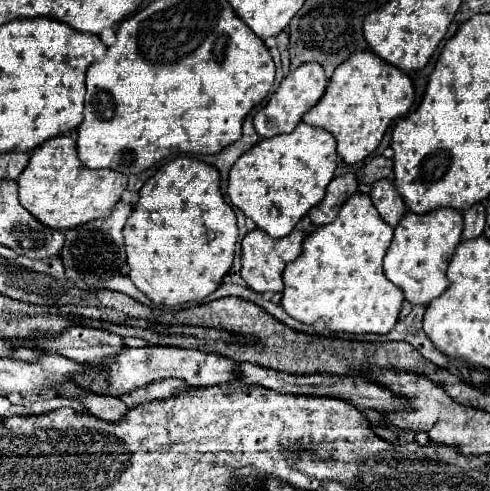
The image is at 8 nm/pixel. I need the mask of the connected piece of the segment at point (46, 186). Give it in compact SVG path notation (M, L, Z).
M53 137L31 151L29 165L17 179L19 203L35 215L45 227L67 231L99 217L107 217L121 193L127 189L127 177L111 169L91 171L77 157L77 141L73 137Z

